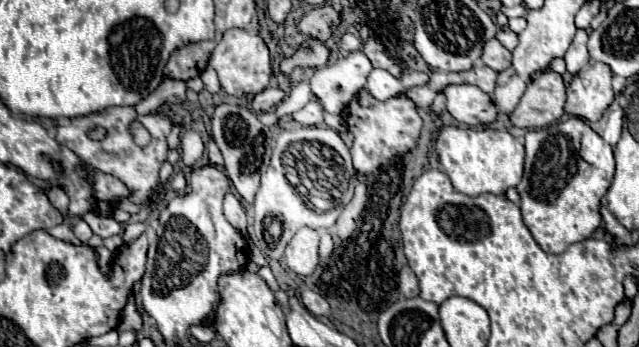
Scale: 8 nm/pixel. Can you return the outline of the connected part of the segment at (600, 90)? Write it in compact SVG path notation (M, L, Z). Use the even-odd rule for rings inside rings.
M592 63L582 75L576 75L570 83L566 113L586 121L598 121L614 101L612 77L614 73L606 63Z

